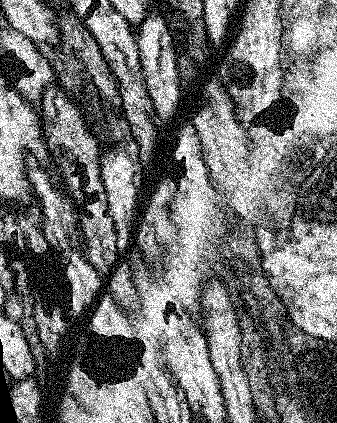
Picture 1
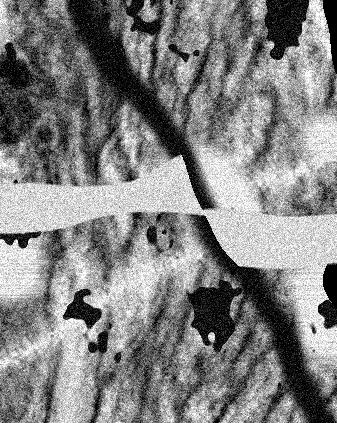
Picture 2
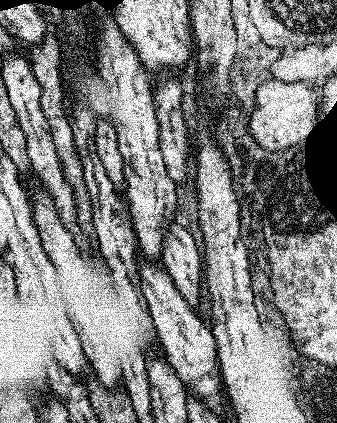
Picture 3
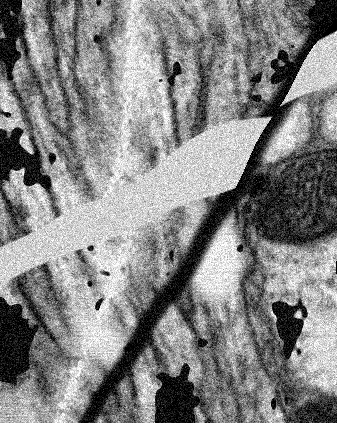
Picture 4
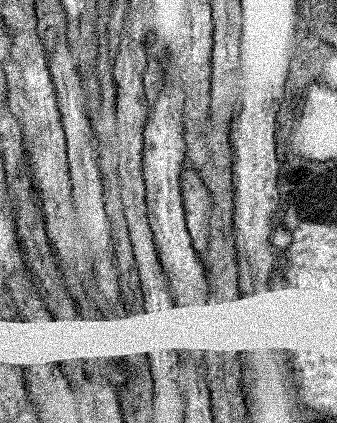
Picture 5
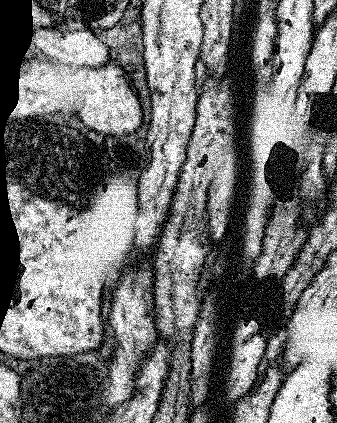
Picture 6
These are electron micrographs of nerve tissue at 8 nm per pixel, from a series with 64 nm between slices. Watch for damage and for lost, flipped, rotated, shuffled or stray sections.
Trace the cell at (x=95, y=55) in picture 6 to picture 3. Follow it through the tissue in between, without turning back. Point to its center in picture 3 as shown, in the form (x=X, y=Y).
(x=309, y=64)

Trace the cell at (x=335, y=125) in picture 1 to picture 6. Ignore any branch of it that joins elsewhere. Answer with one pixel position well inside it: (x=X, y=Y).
(x=106, y=101)

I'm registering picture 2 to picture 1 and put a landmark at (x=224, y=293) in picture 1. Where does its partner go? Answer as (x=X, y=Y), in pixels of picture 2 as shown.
(x=65, y=274)

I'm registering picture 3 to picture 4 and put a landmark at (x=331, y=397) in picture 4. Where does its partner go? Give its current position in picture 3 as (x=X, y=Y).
(x=335, y=371)

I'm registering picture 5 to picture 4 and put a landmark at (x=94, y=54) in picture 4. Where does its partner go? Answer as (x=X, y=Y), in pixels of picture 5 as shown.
(x=136, y=55)

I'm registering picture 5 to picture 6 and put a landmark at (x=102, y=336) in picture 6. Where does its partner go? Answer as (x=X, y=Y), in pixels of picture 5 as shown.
(x=287, y=392)

